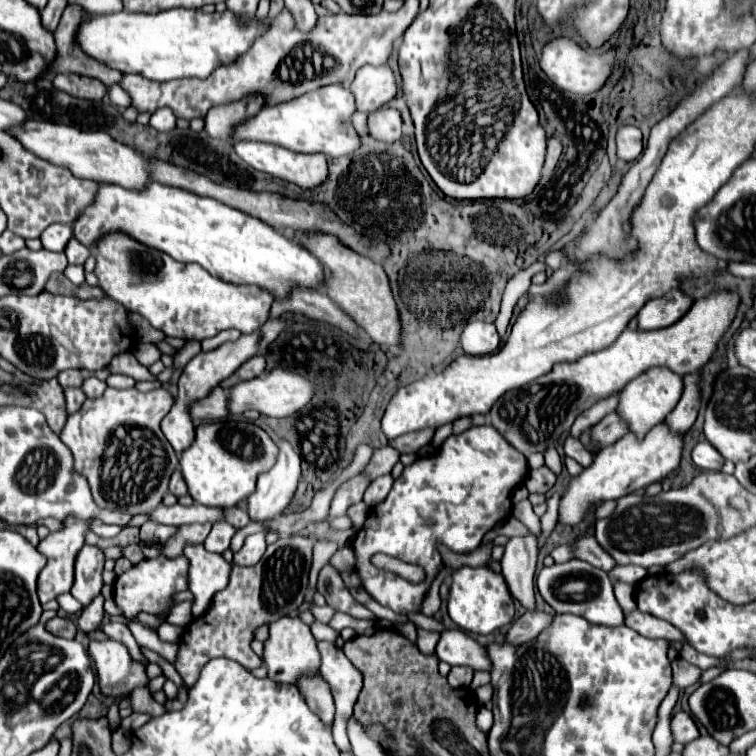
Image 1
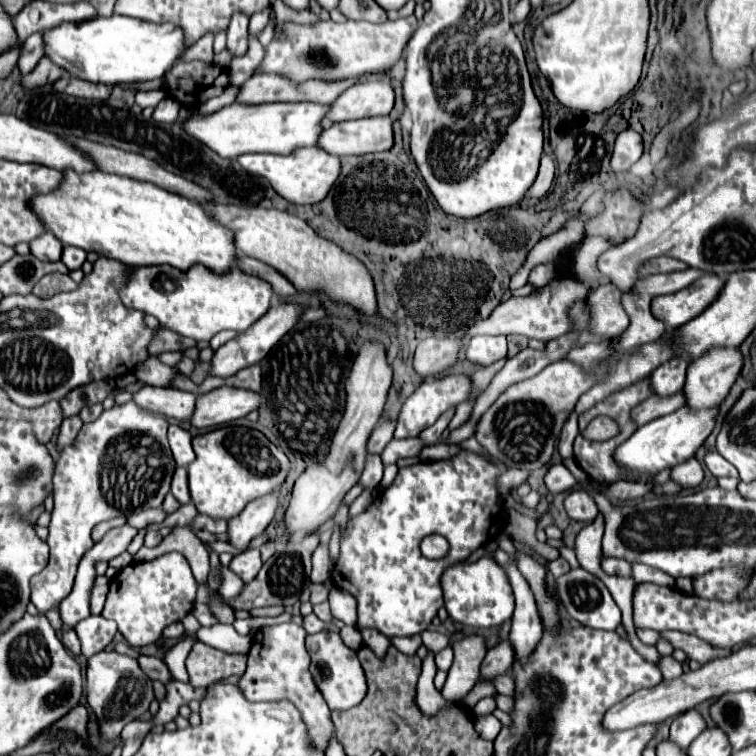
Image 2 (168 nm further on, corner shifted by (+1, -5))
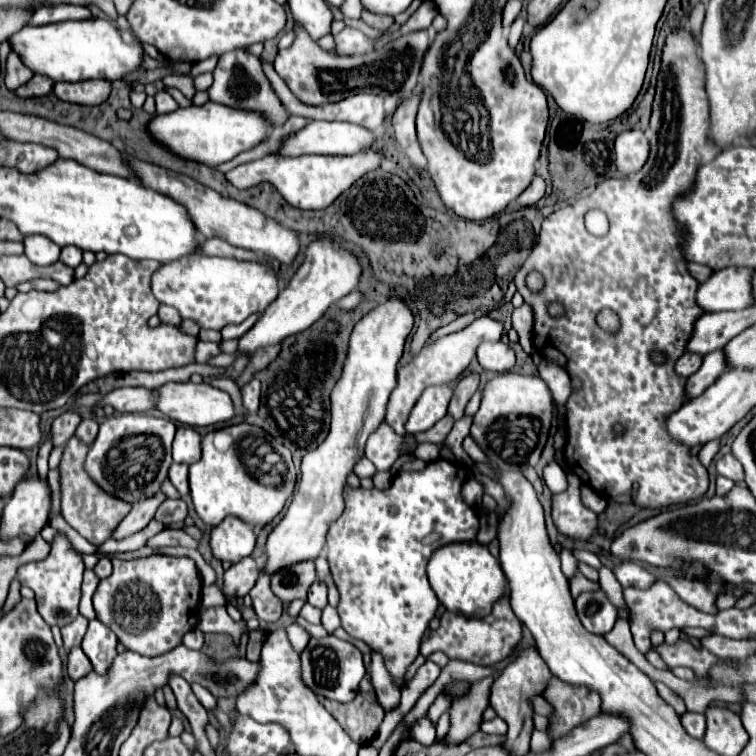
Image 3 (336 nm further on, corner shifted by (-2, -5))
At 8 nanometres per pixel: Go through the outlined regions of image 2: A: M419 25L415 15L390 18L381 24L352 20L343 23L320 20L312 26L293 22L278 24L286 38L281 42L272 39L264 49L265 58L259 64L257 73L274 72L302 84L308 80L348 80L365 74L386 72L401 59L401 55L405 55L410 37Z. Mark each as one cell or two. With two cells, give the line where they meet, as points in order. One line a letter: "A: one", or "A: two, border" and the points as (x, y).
A: one

